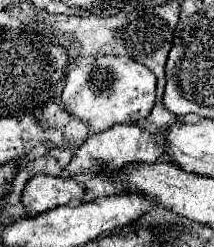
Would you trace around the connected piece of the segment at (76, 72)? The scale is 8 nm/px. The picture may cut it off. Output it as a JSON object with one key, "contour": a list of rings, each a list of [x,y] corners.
{"contour":[[[100,56],[90,64],[76,64],[68,72],[66,86],[60,96],[64,110],[68,114],[80,118],[90,128],[90,134],[98,134],[102,130],[108,130],[114,124],[144,120],[150,114],[150,110],[154,108],[154,98],[156,98],[156,76],[146,66],[138,64],[132,58],[124,58],[124,56]]]}

